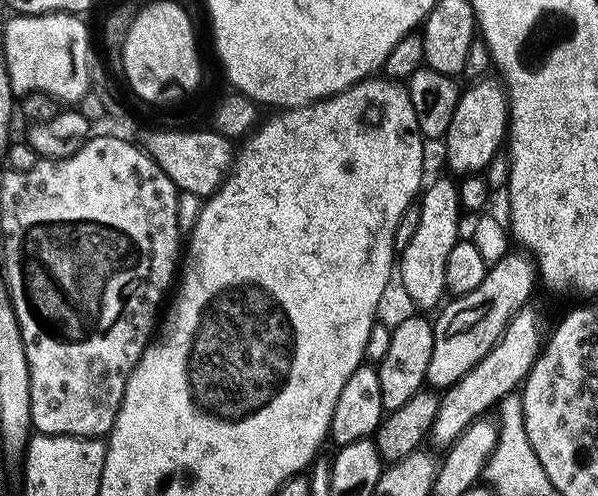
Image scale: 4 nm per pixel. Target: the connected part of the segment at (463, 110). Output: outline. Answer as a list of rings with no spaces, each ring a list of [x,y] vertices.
[[[492,76],[473,81],[469,86],[472,87],[461,93],[458,108],[454,108],[454,120],[450,120],[450,128],[442,139],[444,158],[453,170],[451,173],[456,176],[480,172],[488,167],[492,157],[501,153],[508,132],[508,95],[505,87]]]

